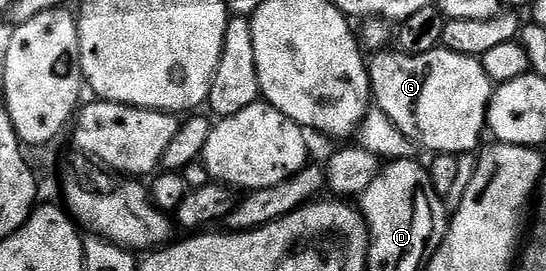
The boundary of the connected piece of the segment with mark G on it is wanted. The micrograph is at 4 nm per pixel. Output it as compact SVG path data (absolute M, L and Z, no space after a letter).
M443 46L419 56L409 56L400 50L389 51L382 50L368 61L369 91L375 107L383 110L383 114L387 114L387 118L391 118L391 122L395 122L395 126L399 126L399 130L403 130L405 137L418 149L426 148L429 154L476 153L481 135L484 137L487 132L485 119L495 87L487 78L480 59L455 54Z

